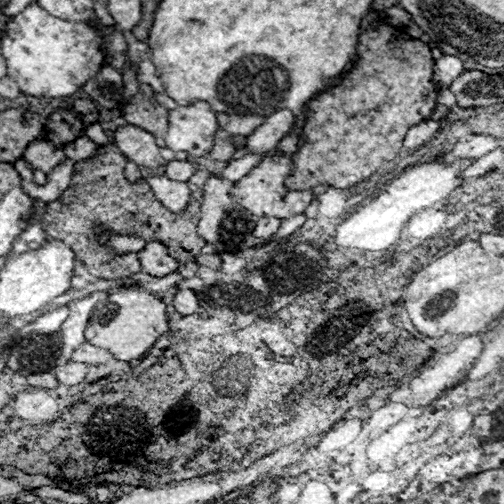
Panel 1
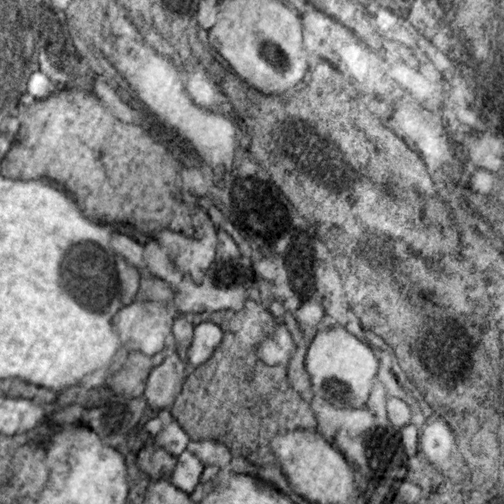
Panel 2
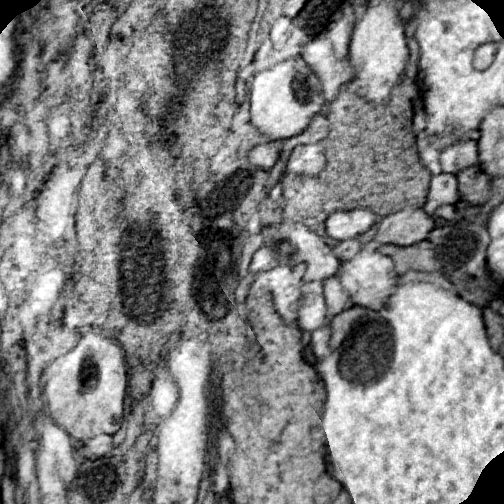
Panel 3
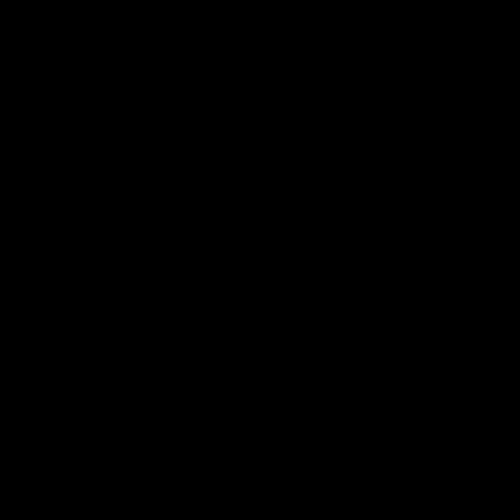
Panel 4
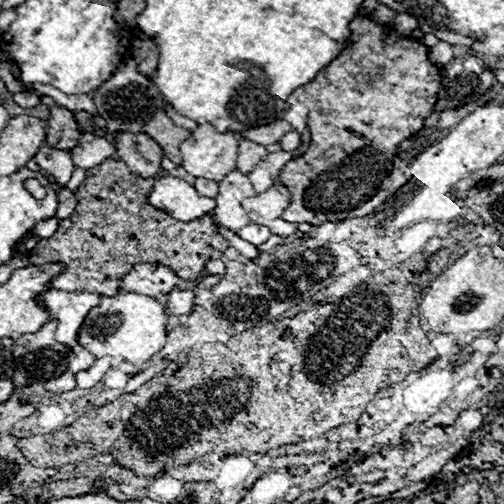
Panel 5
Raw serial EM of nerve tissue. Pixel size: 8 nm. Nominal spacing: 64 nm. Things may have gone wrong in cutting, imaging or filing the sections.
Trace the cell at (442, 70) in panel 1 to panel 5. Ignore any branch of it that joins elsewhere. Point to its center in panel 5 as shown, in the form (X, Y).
(440, 54)

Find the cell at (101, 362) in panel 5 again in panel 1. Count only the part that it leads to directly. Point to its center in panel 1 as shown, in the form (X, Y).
(72, 374)

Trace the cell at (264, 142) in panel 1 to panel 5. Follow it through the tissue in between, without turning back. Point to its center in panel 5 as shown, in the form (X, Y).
(293, 140)

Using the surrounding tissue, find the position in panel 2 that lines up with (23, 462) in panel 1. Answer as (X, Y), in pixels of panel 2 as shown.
(494, 447)

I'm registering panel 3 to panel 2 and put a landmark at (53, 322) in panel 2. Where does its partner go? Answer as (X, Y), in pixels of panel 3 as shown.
(426, 354)

